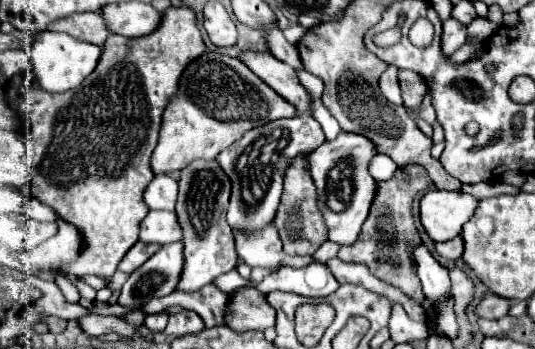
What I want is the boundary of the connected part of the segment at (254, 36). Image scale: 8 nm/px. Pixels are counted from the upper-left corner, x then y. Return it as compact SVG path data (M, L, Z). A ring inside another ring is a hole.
M234 18L234 24L238 28L238 42L234 46L218 48L218 50L224 50L224 54L230 54L230 56L238 56L238 52L242 52L242 50L268 50L262 32L256 32L252 28L246 28L236 18Z

